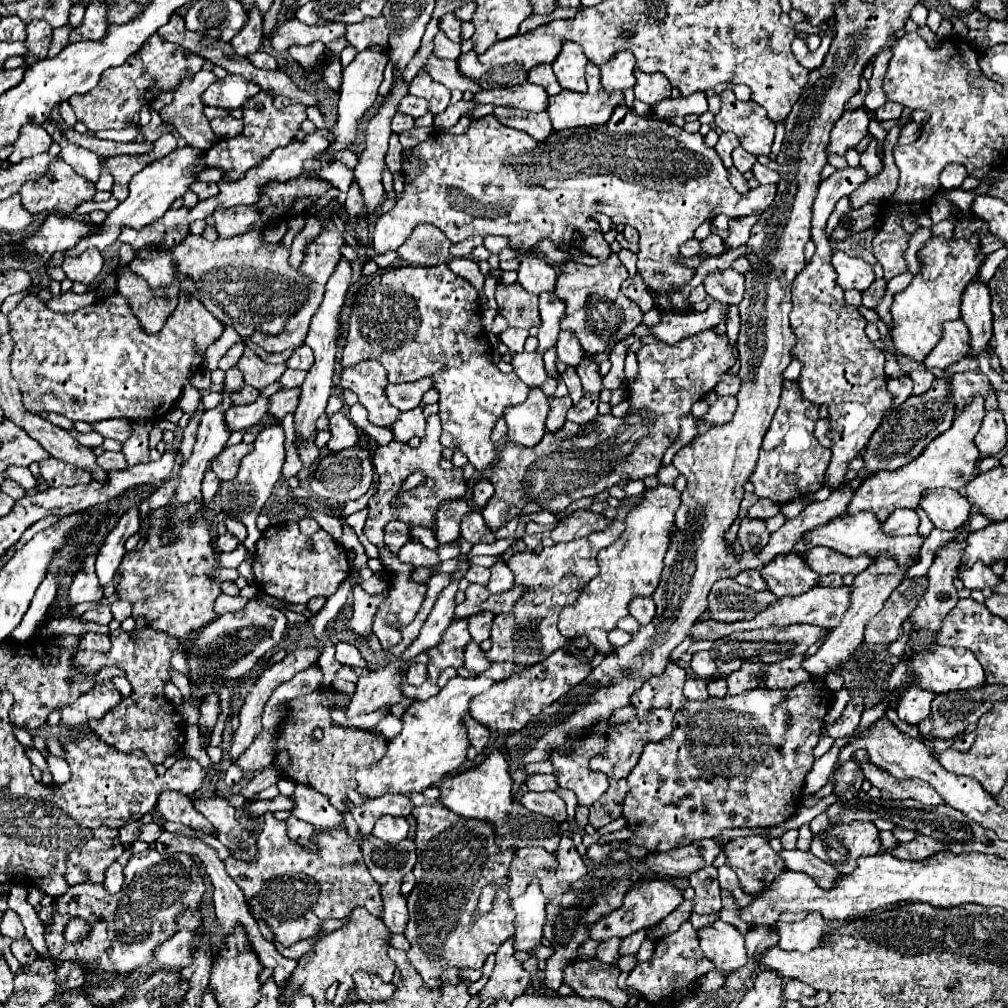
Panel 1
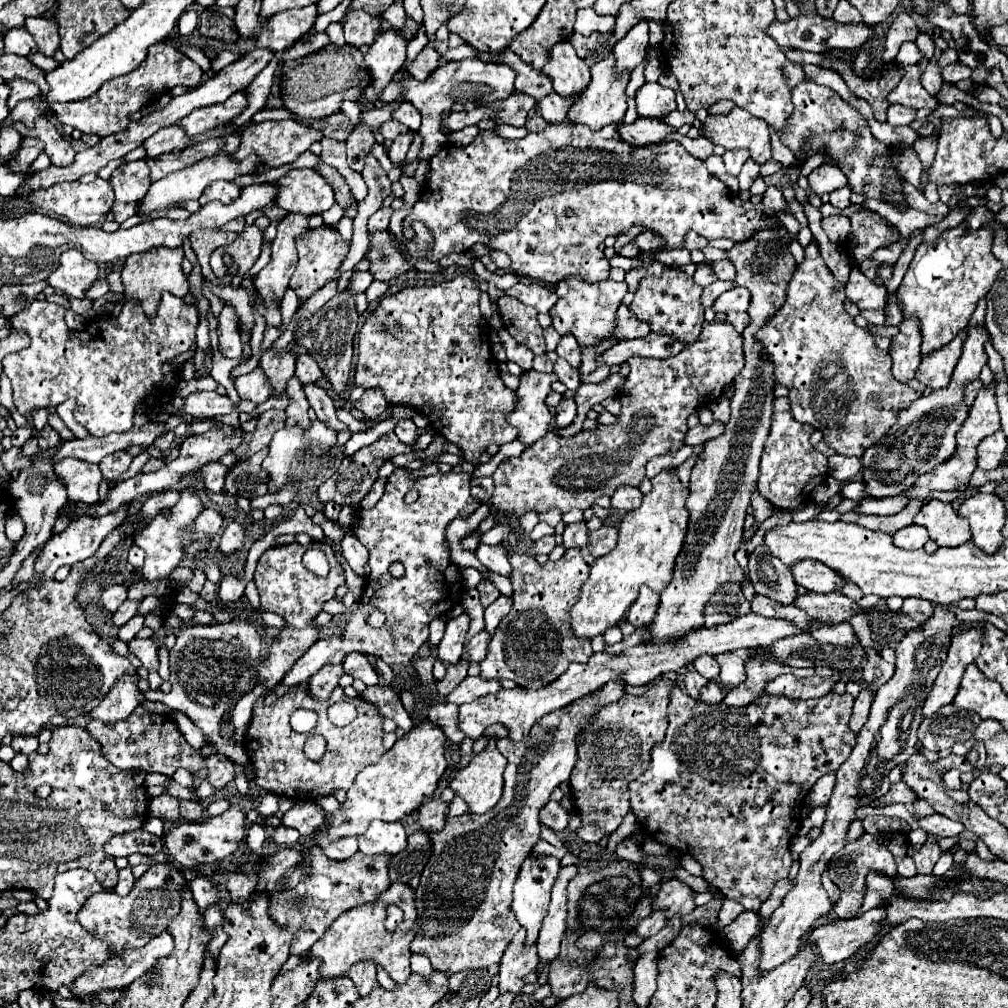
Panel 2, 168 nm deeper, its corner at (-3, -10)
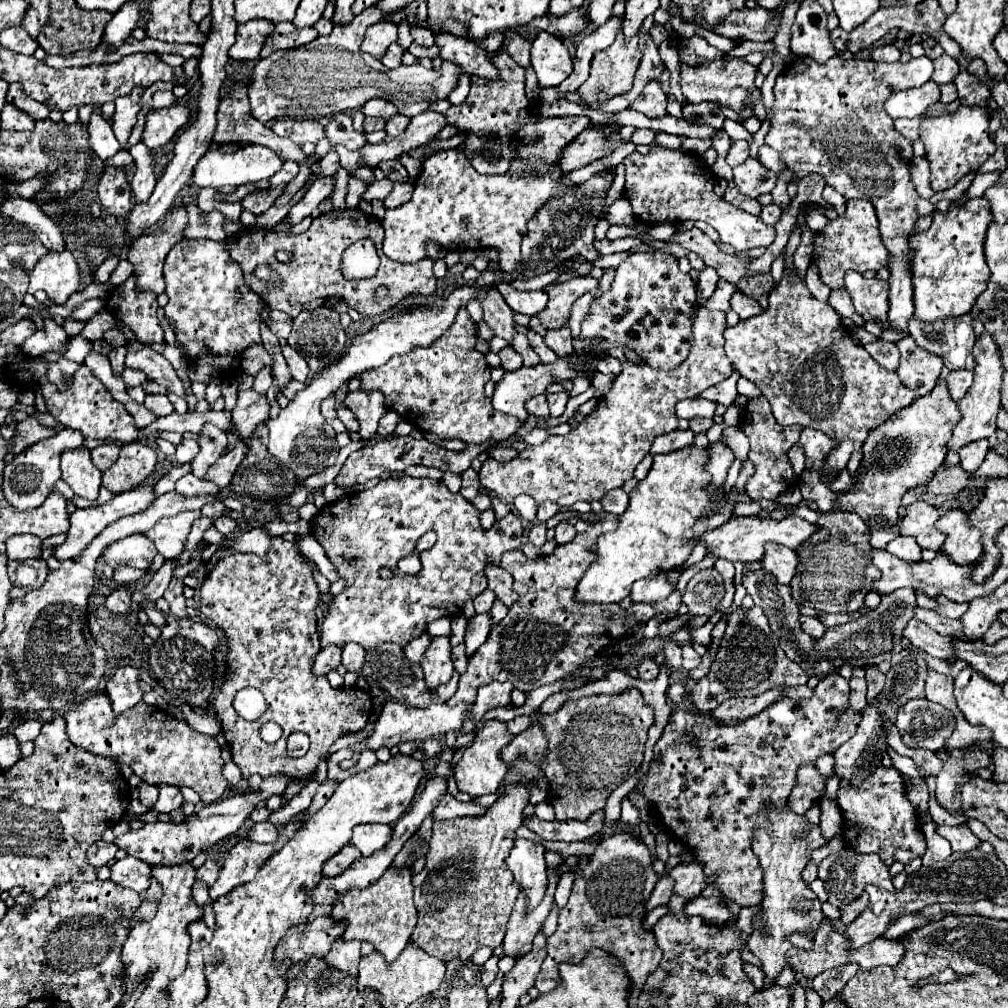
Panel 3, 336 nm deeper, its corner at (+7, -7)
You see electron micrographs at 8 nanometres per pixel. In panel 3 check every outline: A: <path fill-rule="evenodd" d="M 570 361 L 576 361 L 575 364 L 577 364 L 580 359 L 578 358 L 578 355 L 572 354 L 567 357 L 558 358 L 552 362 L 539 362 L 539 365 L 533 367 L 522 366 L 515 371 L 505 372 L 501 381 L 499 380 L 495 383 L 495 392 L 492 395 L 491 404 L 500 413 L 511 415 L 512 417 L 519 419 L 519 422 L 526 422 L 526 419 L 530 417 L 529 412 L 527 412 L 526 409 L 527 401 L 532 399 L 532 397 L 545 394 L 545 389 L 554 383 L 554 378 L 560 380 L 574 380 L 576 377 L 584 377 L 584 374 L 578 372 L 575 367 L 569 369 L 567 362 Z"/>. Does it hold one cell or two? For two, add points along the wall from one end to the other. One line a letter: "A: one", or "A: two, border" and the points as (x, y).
A: one

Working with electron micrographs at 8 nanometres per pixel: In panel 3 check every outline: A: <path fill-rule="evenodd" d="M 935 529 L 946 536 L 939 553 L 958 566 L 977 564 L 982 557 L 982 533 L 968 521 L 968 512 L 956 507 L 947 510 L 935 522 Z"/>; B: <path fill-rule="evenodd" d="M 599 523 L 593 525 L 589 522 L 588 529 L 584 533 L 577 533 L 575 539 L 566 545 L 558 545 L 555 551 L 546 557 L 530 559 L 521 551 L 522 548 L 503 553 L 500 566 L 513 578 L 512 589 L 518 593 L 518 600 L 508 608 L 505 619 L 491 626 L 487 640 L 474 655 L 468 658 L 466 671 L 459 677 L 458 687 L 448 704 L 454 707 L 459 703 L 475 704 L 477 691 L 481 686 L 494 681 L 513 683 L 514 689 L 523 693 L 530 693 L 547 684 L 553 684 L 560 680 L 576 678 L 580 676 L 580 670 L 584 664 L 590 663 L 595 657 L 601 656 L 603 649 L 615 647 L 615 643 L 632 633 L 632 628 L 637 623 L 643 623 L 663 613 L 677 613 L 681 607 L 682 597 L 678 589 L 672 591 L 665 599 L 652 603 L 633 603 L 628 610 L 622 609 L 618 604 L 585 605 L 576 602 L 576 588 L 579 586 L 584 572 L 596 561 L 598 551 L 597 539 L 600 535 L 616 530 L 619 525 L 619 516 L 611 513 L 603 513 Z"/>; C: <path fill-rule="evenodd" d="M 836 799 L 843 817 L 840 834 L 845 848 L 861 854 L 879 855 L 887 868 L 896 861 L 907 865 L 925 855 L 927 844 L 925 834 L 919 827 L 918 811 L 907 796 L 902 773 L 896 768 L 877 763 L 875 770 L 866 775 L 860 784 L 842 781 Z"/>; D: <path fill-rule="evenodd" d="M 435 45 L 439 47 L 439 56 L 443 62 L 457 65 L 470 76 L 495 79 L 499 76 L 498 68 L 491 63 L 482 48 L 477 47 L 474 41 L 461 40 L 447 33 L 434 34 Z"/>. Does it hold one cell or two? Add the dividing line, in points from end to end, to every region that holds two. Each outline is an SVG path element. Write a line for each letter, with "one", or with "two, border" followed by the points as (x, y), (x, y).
A: one
B: one
C: one
D: one

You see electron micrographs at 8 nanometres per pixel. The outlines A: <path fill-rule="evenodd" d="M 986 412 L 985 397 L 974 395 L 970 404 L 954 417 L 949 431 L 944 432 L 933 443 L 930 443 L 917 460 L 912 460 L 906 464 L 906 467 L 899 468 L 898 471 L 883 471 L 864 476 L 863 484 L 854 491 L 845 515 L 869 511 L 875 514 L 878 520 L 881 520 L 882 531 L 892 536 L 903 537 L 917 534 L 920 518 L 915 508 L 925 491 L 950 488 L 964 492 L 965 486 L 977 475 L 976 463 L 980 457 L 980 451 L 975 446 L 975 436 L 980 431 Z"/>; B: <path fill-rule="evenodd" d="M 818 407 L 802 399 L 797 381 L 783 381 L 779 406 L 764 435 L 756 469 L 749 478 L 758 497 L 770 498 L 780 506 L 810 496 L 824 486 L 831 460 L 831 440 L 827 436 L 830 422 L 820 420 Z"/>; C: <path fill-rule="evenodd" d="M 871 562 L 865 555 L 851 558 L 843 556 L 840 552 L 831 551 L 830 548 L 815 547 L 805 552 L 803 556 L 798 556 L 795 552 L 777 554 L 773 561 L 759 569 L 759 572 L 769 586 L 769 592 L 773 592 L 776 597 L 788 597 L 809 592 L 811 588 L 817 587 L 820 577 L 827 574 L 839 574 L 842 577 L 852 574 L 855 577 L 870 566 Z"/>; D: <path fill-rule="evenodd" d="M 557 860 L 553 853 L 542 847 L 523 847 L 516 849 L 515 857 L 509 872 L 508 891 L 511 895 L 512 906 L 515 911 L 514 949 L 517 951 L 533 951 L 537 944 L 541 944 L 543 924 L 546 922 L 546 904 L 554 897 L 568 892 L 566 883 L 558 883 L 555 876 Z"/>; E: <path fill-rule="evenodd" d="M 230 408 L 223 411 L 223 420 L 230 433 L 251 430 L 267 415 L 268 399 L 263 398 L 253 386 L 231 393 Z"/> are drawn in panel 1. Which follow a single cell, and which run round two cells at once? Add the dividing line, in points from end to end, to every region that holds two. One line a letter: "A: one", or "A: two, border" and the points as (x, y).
A: two, border (914, 509), (896, 508), (883, 523)
B: two, border (818, 418), (813, 425), (812, 433), (828, 449)
C: two, border (803, 556), (802, 561), (805, 565), (820, 576)
D: two, border (512, 899), (519, 895), (536, 878), (542, 893), (548, 900)
E: two, border (260, 396), (251, 403), (231, 405)

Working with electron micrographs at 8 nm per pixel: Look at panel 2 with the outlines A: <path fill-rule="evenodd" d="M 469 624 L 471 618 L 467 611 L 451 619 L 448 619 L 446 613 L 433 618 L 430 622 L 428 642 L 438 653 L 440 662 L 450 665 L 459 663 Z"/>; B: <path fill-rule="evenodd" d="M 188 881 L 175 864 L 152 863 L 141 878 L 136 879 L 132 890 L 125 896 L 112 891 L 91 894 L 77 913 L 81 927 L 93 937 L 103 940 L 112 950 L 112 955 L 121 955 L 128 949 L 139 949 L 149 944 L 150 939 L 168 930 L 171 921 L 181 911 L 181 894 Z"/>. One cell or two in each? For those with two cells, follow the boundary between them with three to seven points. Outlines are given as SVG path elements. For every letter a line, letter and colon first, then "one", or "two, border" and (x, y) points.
A: two, border (448, 619), (444, 633), (435, 650)
B: one

